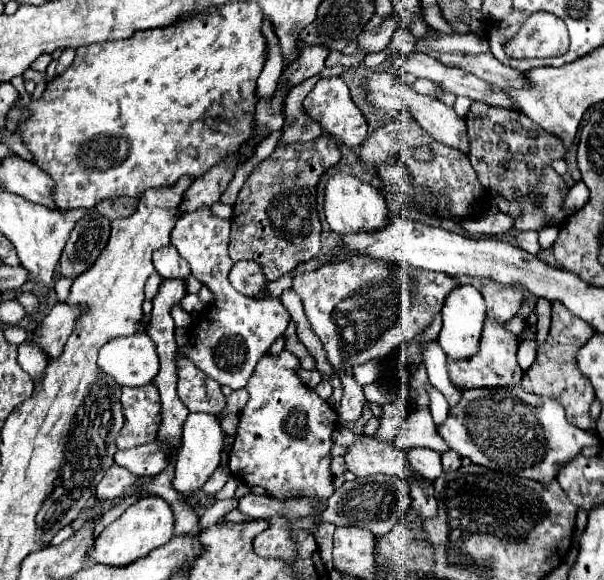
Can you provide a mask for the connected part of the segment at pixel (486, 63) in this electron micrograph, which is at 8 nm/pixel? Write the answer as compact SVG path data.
M438 52L436 56L446 66L458 66L462 70L468 70L470 74L478 76L484 82L492 82L498 88L504 86L524 86L524 72L514 70L510 66L500 64L490 52L486 54L462 54L462 52Z

